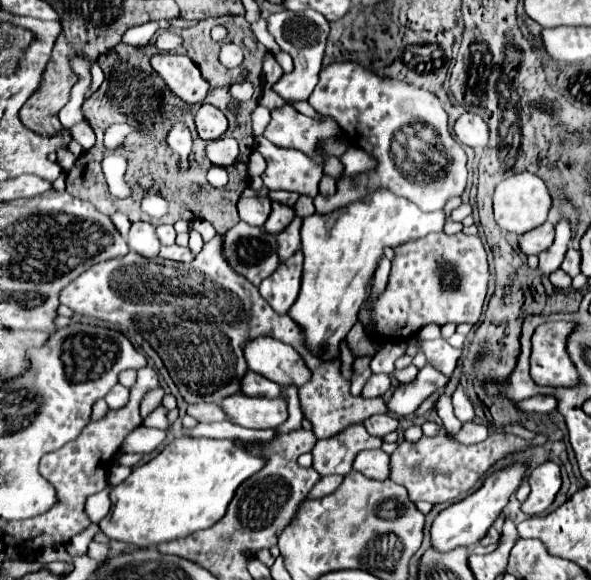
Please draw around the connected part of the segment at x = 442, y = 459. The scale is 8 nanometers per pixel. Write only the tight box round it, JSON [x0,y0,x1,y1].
[389,433,547,505]

